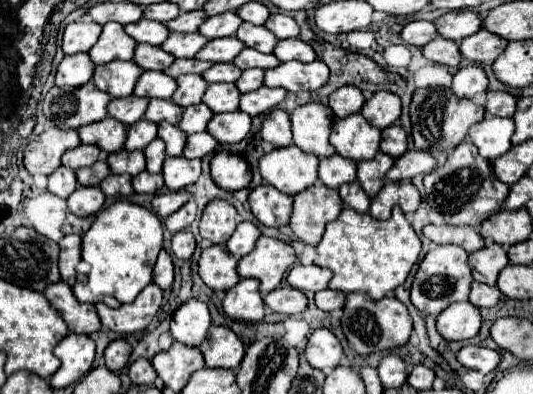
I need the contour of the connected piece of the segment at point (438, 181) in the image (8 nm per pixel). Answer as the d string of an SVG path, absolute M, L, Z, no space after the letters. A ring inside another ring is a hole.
M464 141L460 143L452 155L446 159L446 163L432 173L424 177L424 189L426 189L426 203L444 215L444 221L448 225L470 225L476 227L480 225L486 217L498 213L504 205L504 199L508 195L510 185L498 181L498 187L494 185L496 177L492 173L490 161L480 157L478 149L470 143ZM478 201L478 207L476 207Z

